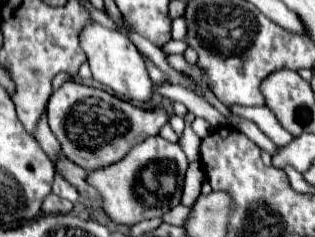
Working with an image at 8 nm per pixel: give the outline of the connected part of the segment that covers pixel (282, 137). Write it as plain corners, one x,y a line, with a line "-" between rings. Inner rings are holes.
233,105
229,108
230,112
240,116
243,119
250,120
258,125
258,129
272,139
276,145
286,145
292,135
280,125
276,115
268,107
244,107

